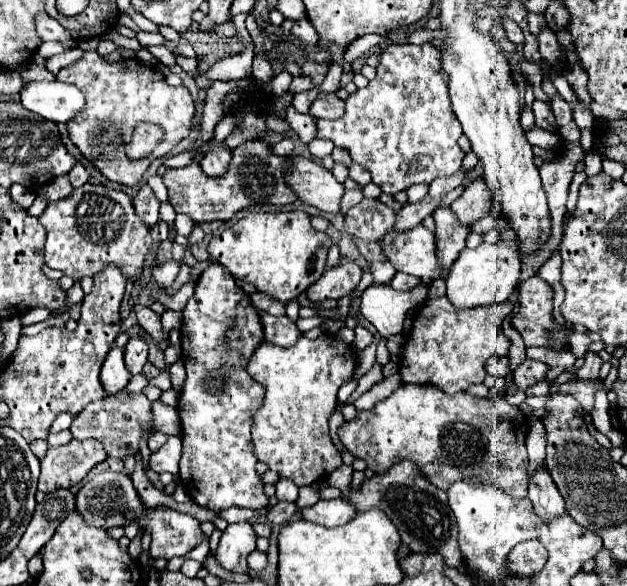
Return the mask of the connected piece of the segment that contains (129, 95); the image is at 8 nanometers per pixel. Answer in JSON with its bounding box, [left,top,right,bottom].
[57,51,195,187]

